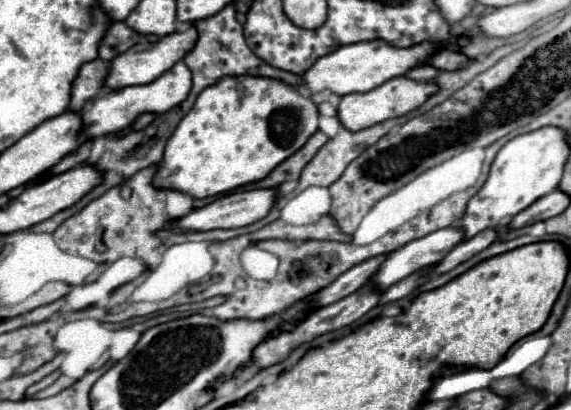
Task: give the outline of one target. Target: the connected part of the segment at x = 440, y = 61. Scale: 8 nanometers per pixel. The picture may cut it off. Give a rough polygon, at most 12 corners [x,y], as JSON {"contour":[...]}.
{"contour":[[442,49],[432,55],[430,65],[442,71],[458,71],[468,65],[468,57]]}

